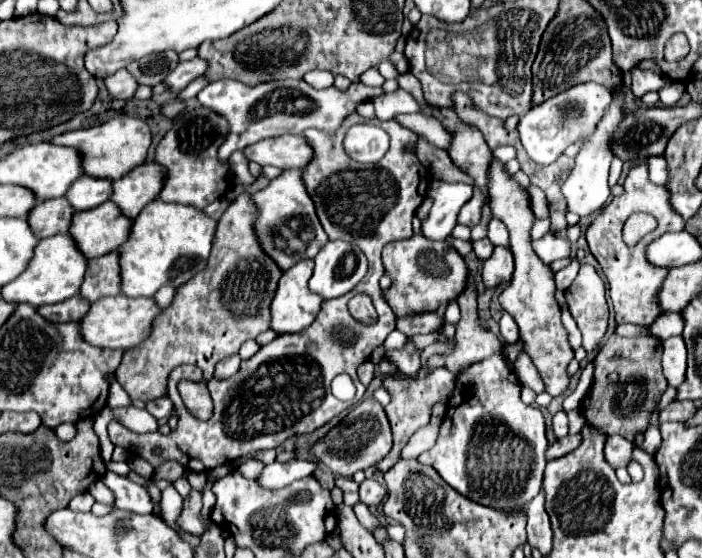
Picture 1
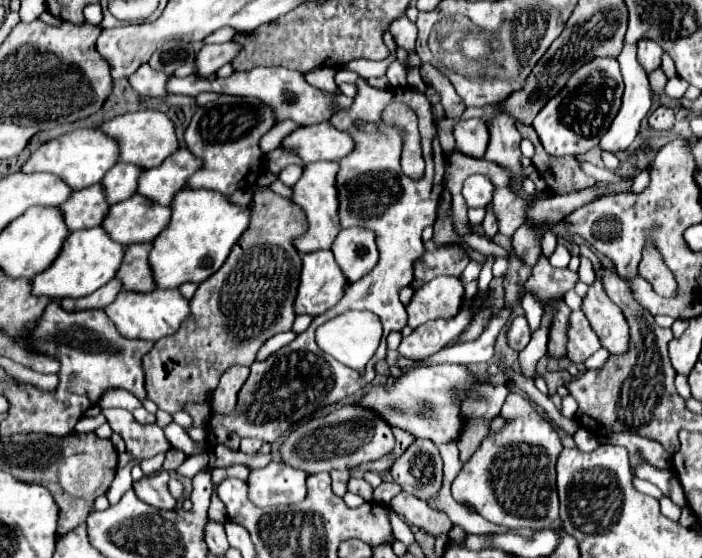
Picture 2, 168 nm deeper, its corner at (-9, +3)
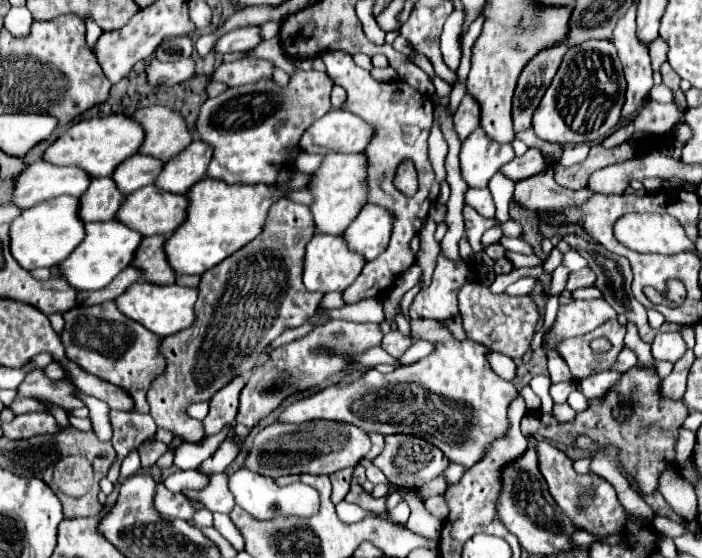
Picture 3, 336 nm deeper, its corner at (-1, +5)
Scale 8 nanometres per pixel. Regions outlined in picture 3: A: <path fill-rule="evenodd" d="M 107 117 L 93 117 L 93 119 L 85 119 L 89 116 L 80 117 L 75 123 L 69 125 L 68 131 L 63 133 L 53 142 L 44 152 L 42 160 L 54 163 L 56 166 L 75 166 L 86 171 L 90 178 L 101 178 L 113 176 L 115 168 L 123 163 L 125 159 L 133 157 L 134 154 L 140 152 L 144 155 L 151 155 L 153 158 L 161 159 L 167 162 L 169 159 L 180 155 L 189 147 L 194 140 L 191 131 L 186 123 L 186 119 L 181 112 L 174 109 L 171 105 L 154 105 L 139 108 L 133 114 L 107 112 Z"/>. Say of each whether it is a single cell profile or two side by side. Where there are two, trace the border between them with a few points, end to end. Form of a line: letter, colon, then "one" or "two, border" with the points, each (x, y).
A: two, border (132, 114), (131, 116), (142, 126), (144, 131), (144, 140), (140, 145), (140, 151)

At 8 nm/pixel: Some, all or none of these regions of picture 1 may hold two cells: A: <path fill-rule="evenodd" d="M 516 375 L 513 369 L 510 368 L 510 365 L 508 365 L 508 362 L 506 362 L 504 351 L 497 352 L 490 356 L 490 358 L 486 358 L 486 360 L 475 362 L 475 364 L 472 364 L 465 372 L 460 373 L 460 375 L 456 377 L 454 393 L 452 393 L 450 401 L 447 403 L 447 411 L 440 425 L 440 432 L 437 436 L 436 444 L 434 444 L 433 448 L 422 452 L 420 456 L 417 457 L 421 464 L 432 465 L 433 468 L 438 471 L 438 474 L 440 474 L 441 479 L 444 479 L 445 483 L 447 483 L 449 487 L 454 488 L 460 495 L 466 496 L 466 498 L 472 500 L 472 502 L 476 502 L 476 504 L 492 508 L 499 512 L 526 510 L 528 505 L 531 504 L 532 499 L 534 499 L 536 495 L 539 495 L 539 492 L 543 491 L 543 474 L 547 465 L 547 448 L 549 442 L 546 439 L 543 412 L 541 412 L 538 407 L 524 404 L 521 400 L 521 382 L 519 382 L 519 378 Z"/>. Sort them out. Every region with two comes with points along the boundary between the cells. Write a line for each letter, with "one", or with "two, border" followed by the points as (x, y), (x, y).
A: one

